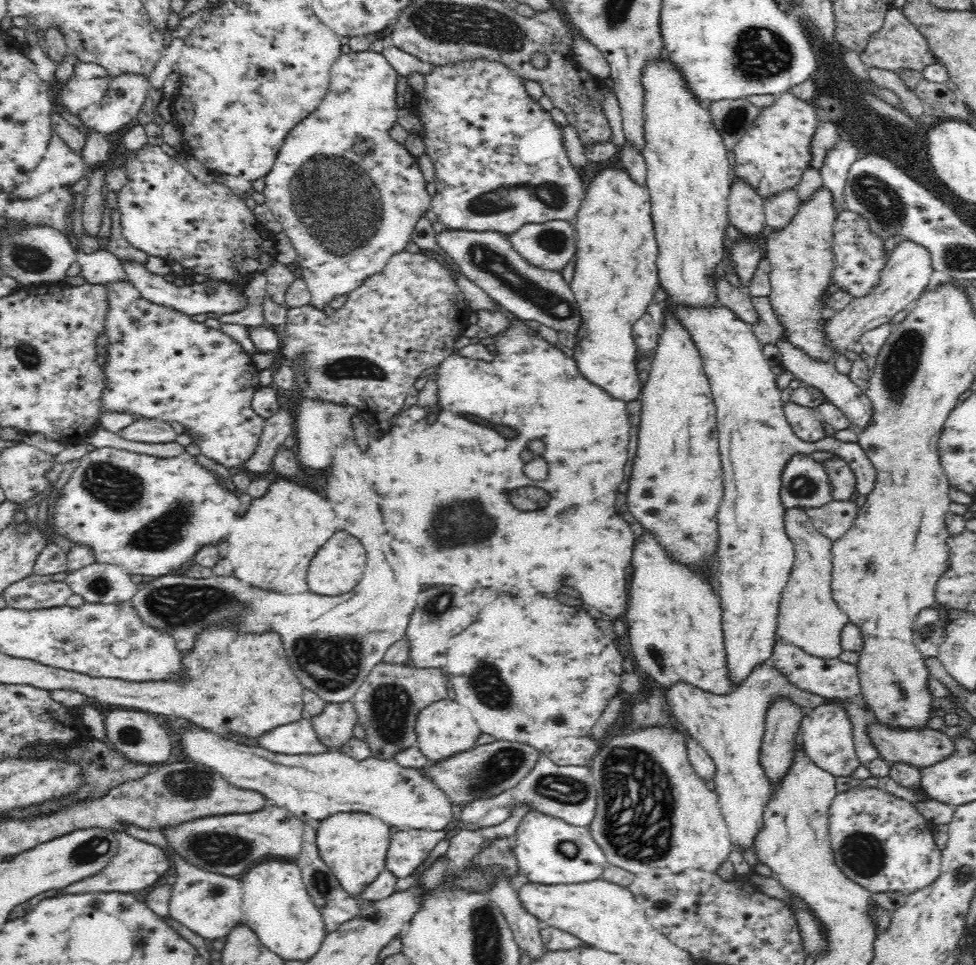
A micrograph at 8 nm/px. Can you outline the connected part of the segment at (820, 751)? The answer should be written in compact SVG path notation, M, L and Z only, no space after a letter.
M827 699L826 704L816 708L806 708L806 714L800 721L800 741L810 760L816 766L822 767L834 776L850 776L858 766L862 765L855 751L853 736L857 733L850 722L848 714L844 711L843 702L840 699Z

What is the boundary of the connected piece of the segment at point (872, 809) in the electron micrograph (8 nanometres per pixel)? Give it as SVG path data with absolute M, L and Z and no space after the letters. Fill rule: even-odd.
M856 786L837 792L828 807L827 833L836 864L850 880L873 893L911 893L939 877L941 852L928 828L930 820L913 803L875 787Z

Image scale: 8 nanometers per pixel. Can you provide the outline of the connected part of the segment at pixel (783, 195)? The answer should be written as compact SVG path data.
M790 188L773 197L767 197L763 203L765 225L777 231L794 218L795 211L802 204L802 200L799 199L795 189Z

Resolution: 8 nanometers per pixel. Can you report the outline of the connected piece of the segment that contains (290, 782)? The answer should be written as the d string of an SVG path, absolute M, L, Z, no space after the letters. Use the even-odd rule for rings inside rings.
M196 725L190 730L184 730L182 734L174 732L174 736L178 736L178 742L188 759L209 766L238 788L260 793L270 805L286 809L304 822L309 818L321 821L330 815L346 811L371 814L383 820L388 826L395 826L400 830L412 828L450 833L448 826L454 822L451 802L437 782L434 782L432 776L428 774L427 768L403 767L395 759L379 759L375 756L355 759L338 750L316 754L313 752L310 754L273 753L260 745L249 746L231 739L226 740L220 733L210 732L202 727L196 728Z

